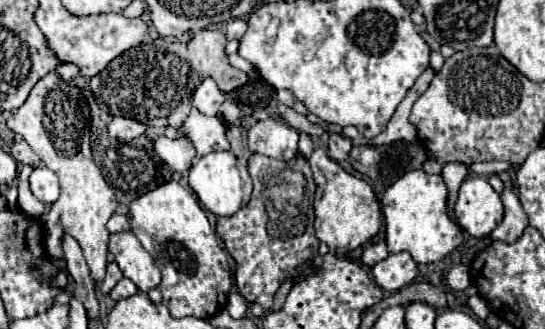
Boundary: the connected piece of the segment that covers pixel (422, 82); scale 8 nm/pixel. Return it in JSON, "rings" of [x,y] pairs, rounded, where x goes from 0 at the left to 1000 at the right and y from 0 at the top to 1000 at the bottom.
{"rings":[[[785,204],[760,252],[760,264],[745,283],[745,295],[738,301],[738,313],[730,319],[727,343],[719,350],[712,386],[705,404],[697,404],[694,416],[679,422],[679,441],[705,441],[705,435],[723,435],[723,429],[767,429],[767,392],[763,380],[752,374],[752,337],[756,319],[763,313],[763,301],[785,271],[793,234],[800,228],[800,216],[793,204]]]}

